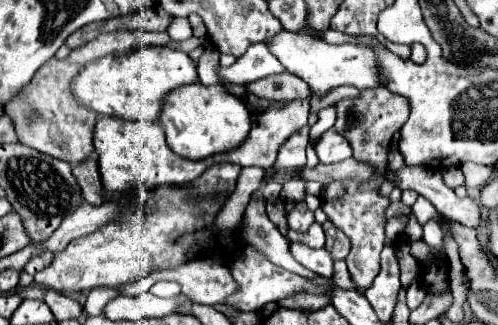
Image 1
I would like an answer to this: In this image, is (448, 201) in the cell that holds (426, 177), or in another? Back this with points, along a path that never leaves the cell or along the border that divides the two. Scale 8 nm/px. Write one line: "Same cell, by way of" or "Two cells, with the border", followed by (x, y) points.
Same cell, by way of (448, 195)

